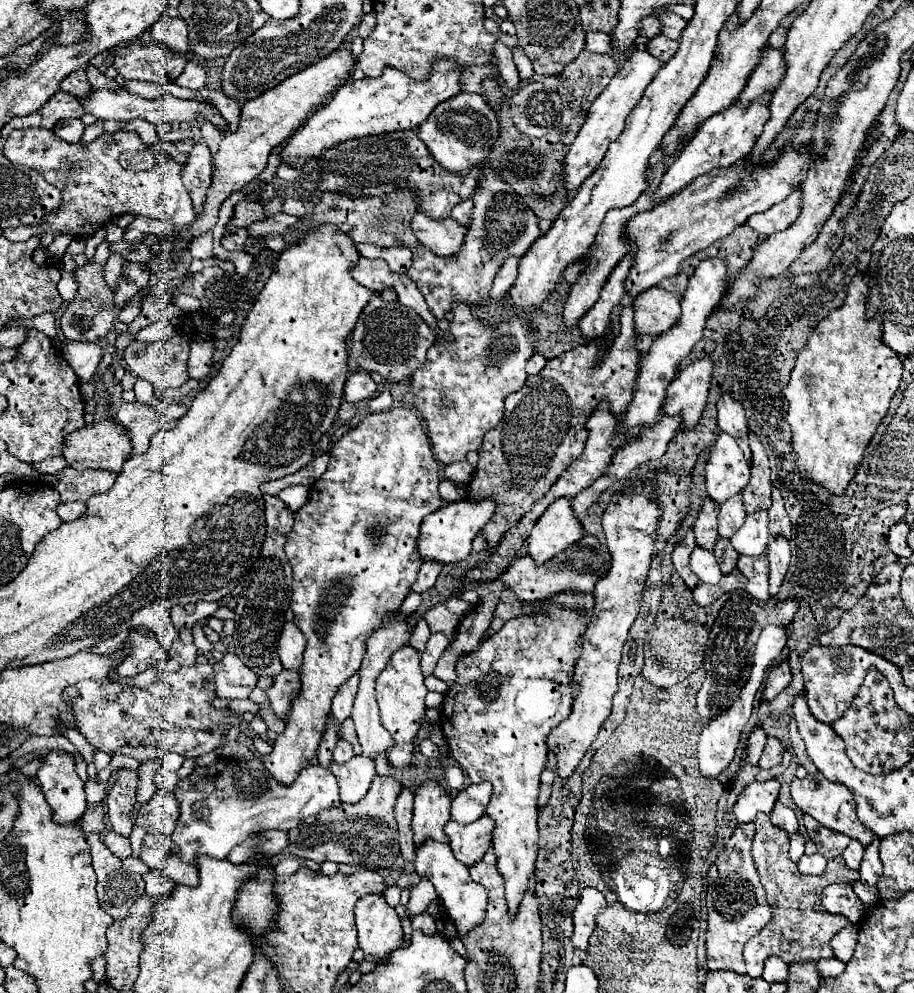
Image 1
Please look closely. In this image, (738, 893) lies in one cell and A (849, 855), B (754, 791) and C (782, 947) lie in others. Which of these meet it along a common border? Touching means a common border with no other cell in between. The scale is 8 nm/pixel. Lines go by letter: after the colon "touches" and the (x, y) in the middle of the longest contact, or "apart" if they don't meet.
A: apart
B: touches (746, 822)
C: touches (765, 898)

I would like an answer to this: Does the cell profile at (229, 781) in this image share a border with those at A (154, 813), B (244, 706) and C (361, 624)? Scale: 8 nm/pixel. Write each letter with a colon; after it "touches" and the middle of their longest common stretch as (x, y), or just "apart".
A: touches (179, 811)
B: apart
C: touches (277, 779)

